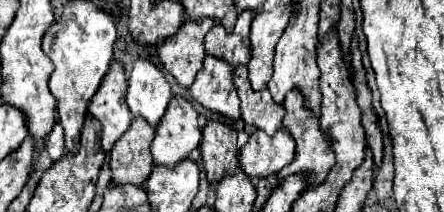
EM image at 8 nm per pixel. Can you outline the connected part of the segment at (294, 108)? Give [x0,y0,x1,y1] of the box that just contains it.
[278,89,334,185]

